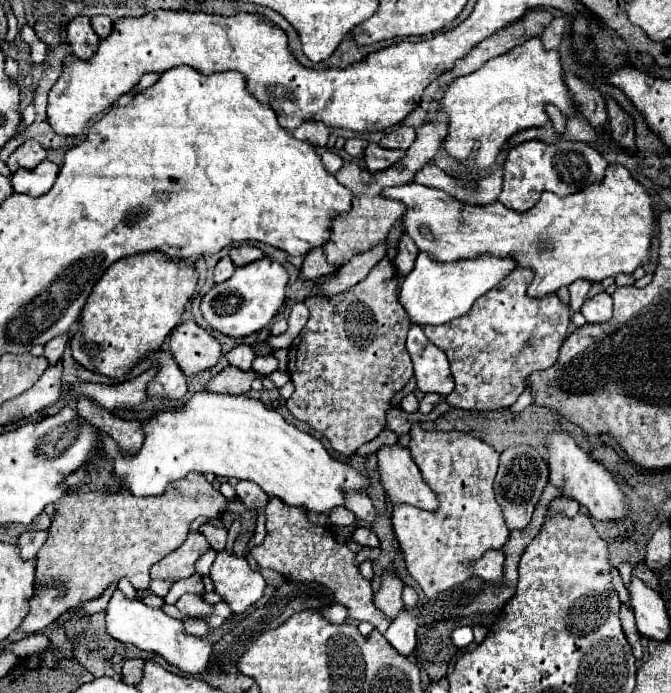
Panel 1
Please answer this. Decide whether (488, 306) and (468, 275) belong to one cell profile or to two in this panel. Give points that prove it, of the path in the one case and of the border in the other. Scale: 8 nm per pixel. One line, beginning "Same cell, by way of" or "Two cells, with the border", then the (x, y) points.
Two cells, with the border (462, 317), (468, 314), (478, 298), (483, 297), (484, 294), (487, 294), (504, 280)

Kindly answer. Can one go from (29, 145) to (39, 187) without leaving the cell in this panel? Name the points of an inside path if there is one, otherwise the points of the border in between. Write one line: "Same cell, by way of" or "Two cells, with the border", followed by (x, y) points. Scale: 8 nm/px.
Two cells, with the border (12, 173), (16, 172), (16, 170), (19, 170), (21, 167), (27, 169), (35, 168), (40, 162), (43, 162), (46, 159)

